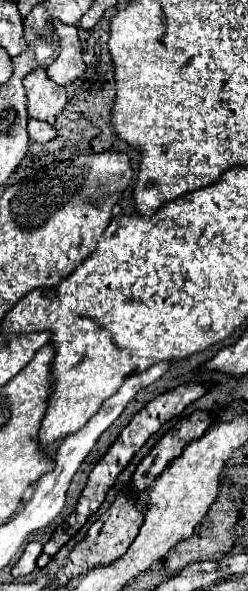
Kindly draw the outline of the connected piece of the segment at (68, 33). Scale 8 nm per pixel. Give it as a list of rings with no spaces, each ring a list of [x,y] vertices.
[[[58,19],[53,21],[55,35],[59,39],[59,59],[47,67],[47,75],[57,85],[69,85],[83,75],[85,63],[81,59],[81,43],[77,37],[77,27],[67,25]]]

